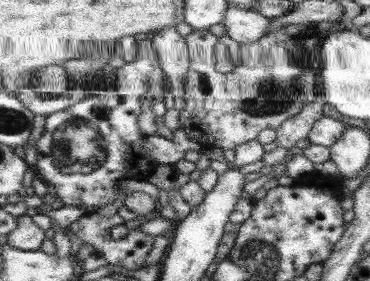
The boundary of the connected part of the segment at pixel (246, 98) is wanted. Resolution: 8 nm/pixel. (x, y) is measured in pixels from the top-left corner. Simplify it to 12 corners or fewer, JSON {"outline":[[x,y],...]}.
{"outline":[[338,22],[285,26],[217,70],[218,36],[186,36],[180,129],[235,150],[322,92],[298,54]]}

